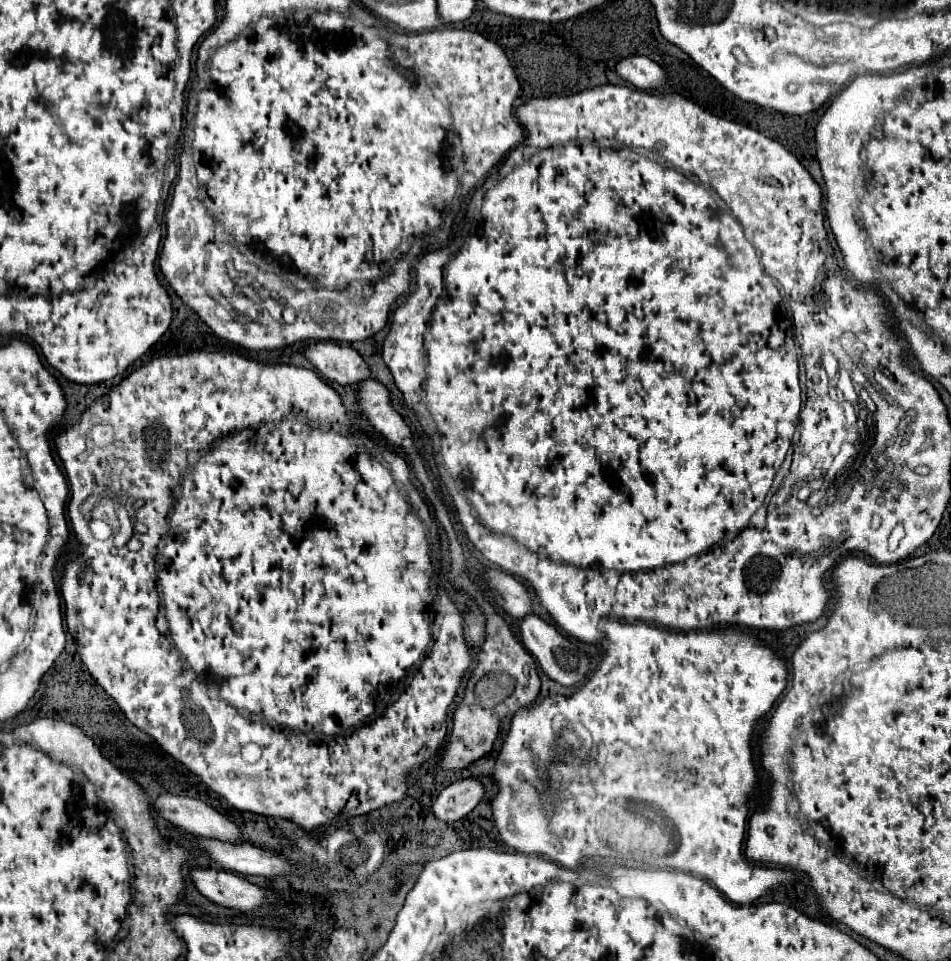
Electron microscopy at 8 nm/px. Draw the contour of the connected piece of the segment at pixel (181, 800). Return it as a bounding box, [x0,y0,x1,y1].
[154,794,244,844]

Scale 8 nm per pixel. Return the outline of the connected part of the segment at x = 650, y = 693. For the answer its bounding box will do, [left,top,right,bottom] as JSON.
[490,620,792,904]

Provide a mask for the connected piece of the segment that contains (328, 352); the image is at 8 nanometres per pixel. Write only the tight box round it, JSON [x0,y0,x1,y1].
[304,342,372,384]

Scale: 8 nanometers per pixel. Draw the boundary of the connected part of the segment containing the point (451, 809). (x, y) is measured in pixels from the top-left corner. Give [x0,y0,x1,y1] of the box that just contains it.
[432,776,486,822]

